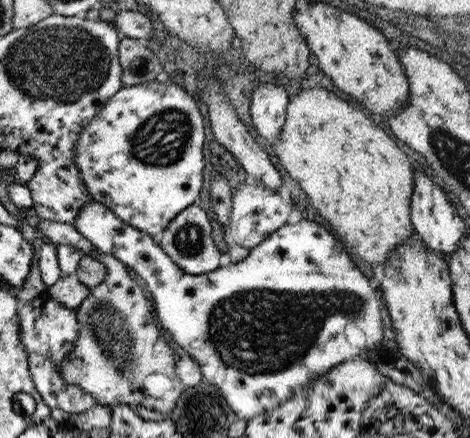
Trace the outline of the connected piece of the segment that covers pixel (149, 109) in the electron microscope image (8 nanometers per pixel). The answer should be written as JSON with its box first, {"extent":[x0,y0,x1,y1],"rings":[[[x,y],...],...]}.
{"extent":[73,81,204,235],"rings":[[[148,81],[118,89],[77,134],[73,163],[87,193],[122,222],[148,235],[162,232],[187,206],[198,202],[202,188],[204,124],[194,98],[174,84]]]}

